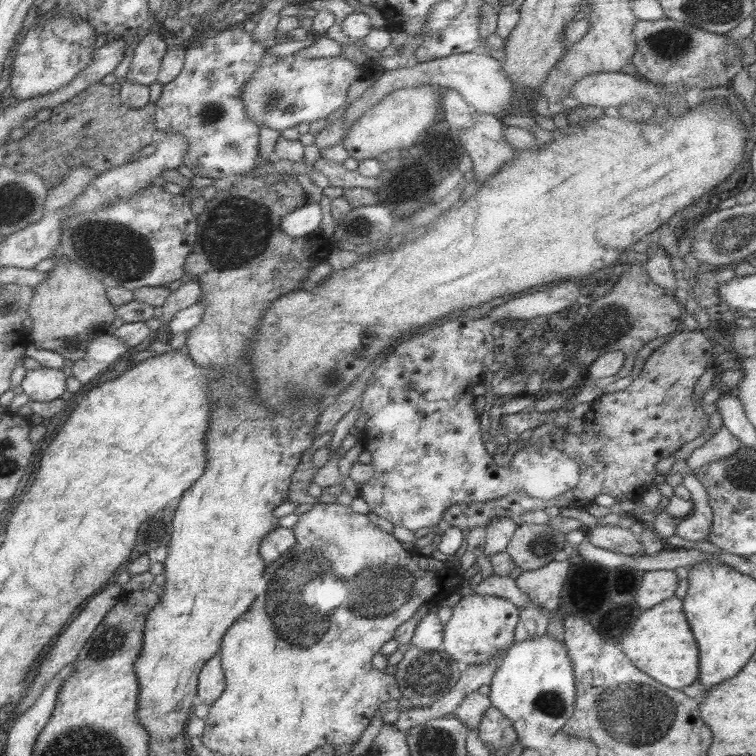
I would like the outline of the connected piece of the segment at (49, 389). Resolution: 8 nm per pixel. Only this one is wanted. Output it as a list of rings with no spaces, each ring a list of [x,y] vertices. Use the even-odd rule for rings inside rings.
[[[52,367],[26,370],[21,386],[32,401],[50,402],[66,392],[66,374]]]

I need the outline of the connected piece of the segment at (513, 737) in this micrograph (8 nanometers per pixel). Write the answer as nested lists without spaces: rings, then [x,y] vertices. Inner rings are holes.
[[[490,707],[483,712],[478,734],[493,752],[498,749],[506,750],[518,740],[517,734],[507,716],[496,707]]]

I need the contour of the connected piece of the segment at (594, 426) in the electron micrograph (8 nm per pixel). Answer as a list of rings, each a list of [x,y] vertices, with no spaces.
[[[703,329],[672,334],[668,342],[647,358],[642,371],[629,386],[612,394],[604,393],[591,403],[590,410],[584,415],[584,429],[580,435],[574,435],[574,438],[568,436],[568,428],[562,430],[551,418],[545,418],[530,432],[526,445],[547,445],[576,461],[581,476],[575,488],[544,501],[532,498],[524,491],[514,491],[484,503],[456,504],[444,512],[443,526],[458,527],[468,532],[476,527],[486,527],[492,520],[500,518],[510,518],[519,524],[520,516],[525,512],[553,506],[558,509],[561,506],[582,509],[594,502],[598,494],[609,494],[617,502],[642,501],[658,476],[655,473],[656,464],[674,456],[684,444],[702,436],[709,428],[709,415],[704,413],[700,401],[691,401],[691,394],[698,378],[713,365],[714,343],[715,336]]]

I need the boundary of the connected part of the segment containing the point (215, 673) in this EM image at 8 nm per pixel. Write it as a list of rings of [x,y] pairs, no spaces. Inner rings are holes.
[[[220,653],[206,662],[199,674],[197,702],[211,705],[226,688],[224,669]]]

